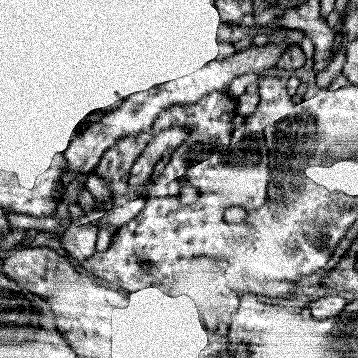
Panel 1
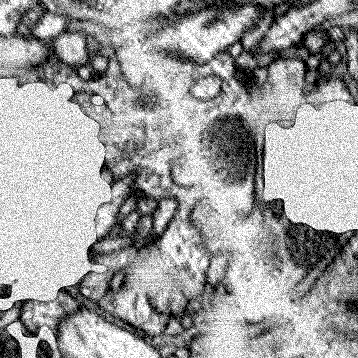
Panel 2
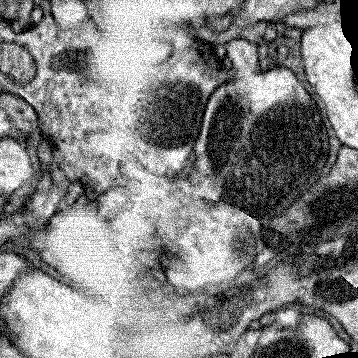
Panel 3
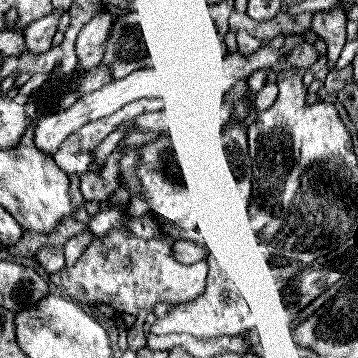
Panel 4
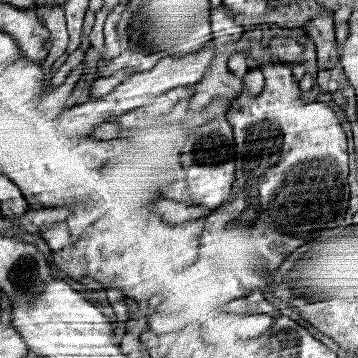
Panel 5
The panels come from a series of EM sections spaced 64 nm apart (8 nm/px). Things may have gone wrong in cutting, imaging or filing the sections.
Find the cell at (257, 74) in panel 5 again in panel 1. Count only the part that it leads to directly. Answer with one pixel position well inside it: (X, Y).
(247, 105)

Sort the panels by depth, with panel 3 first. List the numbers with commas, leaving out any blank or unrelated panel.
3, 2, 1, 4, 5

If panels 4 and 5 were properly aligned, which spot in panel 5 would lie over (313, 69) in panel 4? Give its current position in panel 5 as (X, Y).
(303, 66)

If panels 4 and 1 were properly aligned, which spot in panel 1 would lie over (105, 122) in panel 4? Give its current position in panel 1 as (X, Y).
(147, 134)

